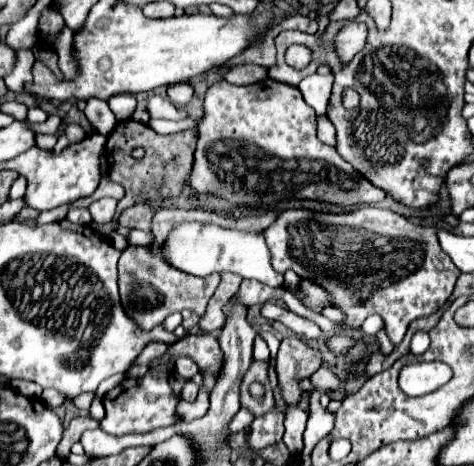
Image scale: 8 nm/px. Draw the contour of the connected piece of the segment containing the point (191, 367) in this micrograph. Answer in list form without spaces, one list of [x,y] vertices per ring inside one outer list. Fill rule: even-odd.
[[[183,356],[183,358],[177,358],[177,362],[175,362],[175,372],[177,372],[179,376],[183,376],[183,378],[193,378],[193,376],[199,372],[199,368],[197,368],[197,364],[195,364],[191,358]]]

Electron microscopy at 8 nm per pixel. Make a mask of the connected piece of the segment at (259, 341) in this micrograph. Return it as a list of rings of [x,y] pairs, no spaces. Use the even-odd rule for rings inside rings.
[[[257,334],[253,342],[253,358],[261,360],[261,358],[269,358],[269,348],[267,348],[267,342]]]

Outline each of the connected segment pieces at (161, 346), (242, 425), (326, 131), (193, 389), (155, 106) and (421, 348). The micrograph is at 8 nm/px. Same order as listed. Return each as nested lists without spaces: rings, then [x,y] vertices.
[[[151,342],[141,351],[140,355],[136,358],[131,366],[149,366],[152,360],[165,354],[167,349],[167,345],[162,342]]]
[[[241,408],[241,410],[237,412],[237,416],[233,418],[233,422],[229,424],[229,430],[231,430],[231,434],[233,434],[233,432],[239,432],[239,430],[245,430],[251,422],[253,422],[253,414],[251,414],[249,410]]]
[[[317,118],[317,136],[329,144],[329,146],[335,146],[337,144],[337,138],[335,138],[335,128],[331,126],[331,122],[327,118]]]
[[[185,380],[183,390],[181,390],[181,398],[183,398],[185,402],[195,402],[197,392],[199,392],[199,386],[197,386],[193,380]]]
[[[151,96],[147,98],[147,112],[151,118],[165,118],[165,120],[183,120],[187,114],[181,108],[175,108],[169,100]]]
[[[415,332],[411,340],[411,352],[413,354],[423,354],[429,348],[429,334],[427,332]]]

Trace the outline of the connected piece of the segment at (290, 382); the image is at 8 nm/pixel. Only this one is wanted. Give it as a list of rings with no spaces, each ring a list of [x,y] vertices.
[[[283,338],[277,354],[277,374],[281,384],[283,398],[295,406],[295,402],[301,398],[301,390],[297,386],[299,378],[311,376],[323,362],[323,356],[319,350],[307,346],[299,338]]]

